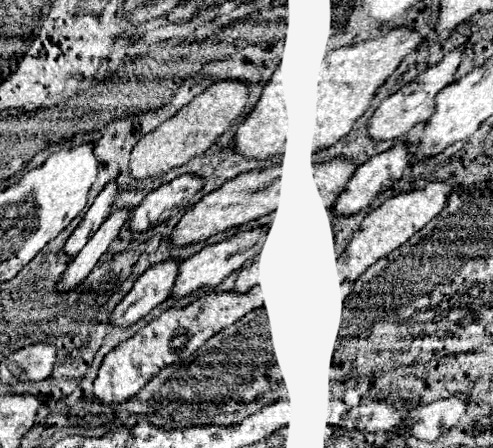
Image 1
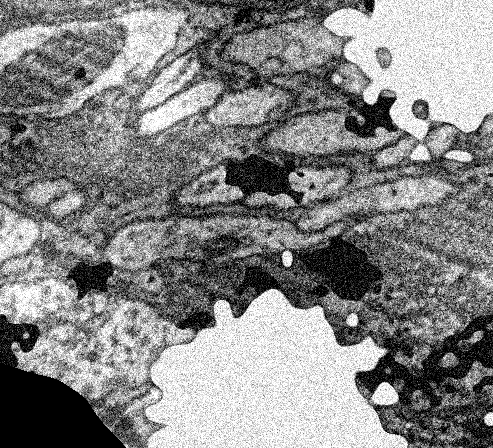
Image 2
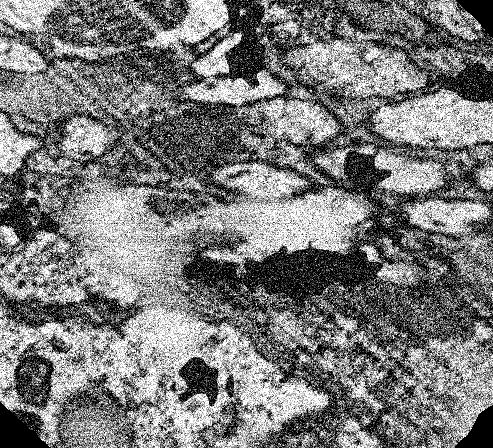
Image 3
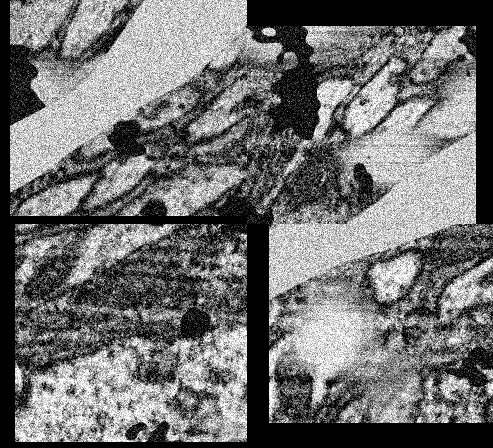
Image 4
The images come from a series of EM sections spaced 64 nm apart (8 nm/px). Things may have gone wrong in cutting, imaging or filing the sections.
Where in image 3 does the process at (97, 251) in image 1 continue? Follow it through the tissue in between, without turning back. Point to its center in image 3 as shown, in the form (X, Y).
(242, 89)

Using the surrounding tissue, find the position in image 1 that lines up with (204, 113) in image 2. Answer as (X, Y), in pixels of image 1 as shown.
(135, 219)

